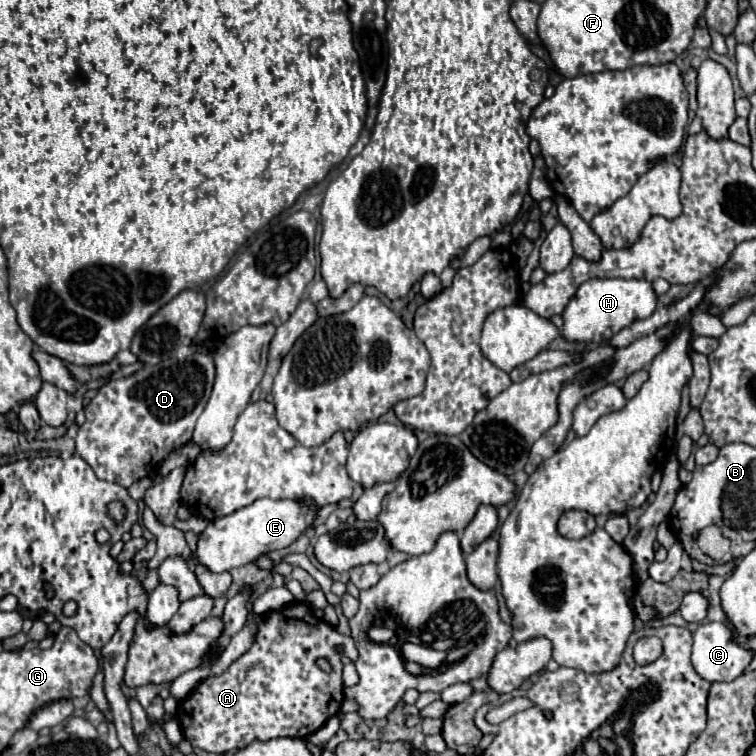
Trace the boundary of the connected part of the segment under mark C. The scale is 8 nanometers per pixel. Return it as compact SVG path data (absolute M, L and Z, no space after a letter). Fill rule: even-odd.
M703 622L695 630L695 644L691 662L695 670L709 682L729 682L735 680L743 670L751 664L755 652L749 648L741 648L733 636L733 630L725 622Z

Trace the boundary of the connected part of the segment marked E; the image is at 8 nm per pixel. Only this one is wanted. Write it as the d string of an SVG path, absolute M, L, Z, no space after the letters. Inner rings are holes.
M303 496L299 500L259 498L253 504L207 524L205 532L199 534L197 562L207 566L211 572L227 572L231 568L251 564L263 554L291 546L301 534L305 534L313 526L317 512L319 508L309 496Z

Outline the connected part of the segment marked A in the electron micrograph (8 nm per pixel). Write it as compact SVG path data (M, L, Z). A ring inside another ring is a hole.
M295 602L283 610L271 610L265 616L259 618L257 634L253 646L239 656L223 674L209 676L201 680L179 704L179 724L183 728L185 740L191 742L191 746L201 748L205 752L225 754L235 748L243 748L243 744L249 744L251 740L269 740L277 736L309 736L317 732L331 716L337 714L345 694L343 694L343 662L339 654L335 652L335 644L343 644L343 654L355 662L357 660L357 648L351 636L343 636L333 628L331 624L317 620L315 624L293 618L293 616L309 616L307 612L313 612L307 604ZM325 658L331 664L331 672L323 672L317 666L317 660Z

